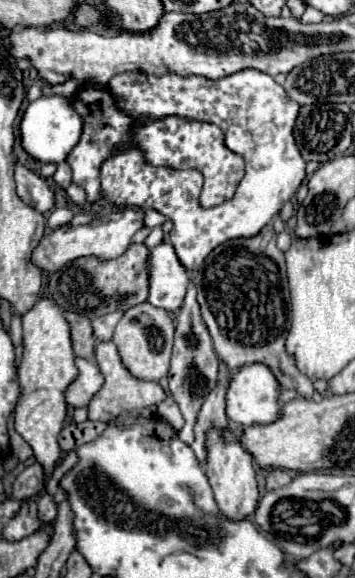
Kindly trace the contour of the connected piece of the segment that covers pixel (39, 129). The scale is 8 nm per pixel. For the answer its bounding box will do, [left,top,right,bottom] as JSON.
[20,96,82,162]

